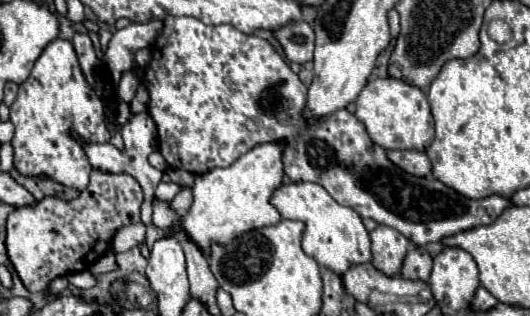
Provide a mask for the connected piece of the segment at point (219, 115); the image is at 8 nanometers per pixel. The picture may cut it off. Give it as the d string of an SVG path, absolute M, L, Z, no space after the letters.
M166 16L164 30L152 46L152 60L146 68L144 86L150 92L148 112L158 128L162 156L174 168L182 168L190 174L204 174L214 168L226 168L244 152L256 148L256 144L276 142L284 146L282 162L290 180L316 182L324 186L338 204L354 208L362 218L372 218L378 224L396 228L416 246L440 242L446 236L454 236L474 226L492 224L502 214L502 210L510 206L508 198L502 196L470 200L434 178L406 174L388 160L384 148L368 138L364 124L348 110L336 110L316 122L310 120L308 124L308 120L302 116L308 88L300 82L298 74L288 68L288 64L266 40L248 36L228 24L208 26L196 18Z

